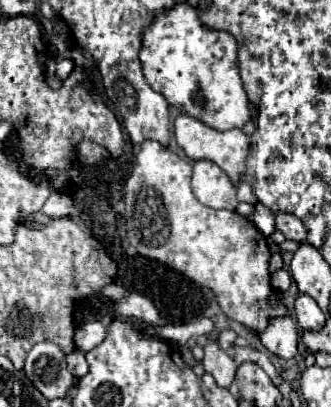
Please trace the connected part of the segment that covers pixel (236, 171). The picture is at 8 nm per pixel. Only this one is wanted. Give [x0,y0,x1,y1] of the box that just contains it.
[175,112,249,184]

